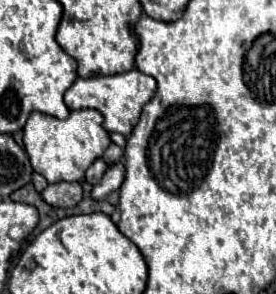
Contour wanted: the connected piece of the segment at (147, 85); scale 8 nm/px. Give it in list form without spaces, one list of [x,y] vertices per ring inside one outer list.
[[[138,69],[118,73],[118,75],[106,75],[106,77],[90,77],[82,79],[78,77],[72,87],[64,95],[64,103],[70,109],[96,109],[104,117],[104,127],[108,131],[116,131],[122,135],[130,135],[132,129],[138,125],[142,107],[150,101],[150,97],[156,91],[156,81],[150,75],[140,73]]]

